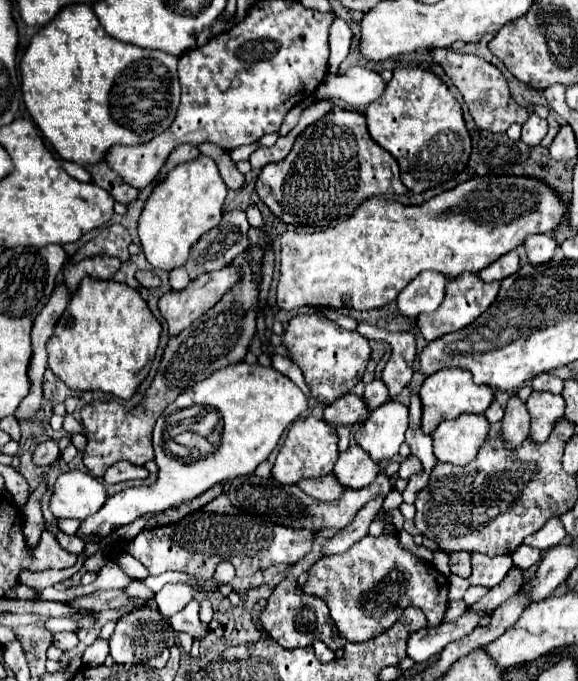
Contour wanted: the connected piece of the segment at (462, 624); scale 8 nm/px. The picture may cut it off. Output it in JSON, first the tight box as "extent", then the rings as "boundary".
{"extent":[406,610,482,664],"boundary":[[[466,610],[456,622],[448,622],[448,624],[442,622],[440,626],[418,630],[416,634],[412,634],[412,638],[408,638],[408,646],[406,646],[408,658],[414,660],[414,664],[424,664],[432,660],[450,642],[460,640],[466,634],[470,634],[478,626],[480,618],[482,614],[472,614]]]}

